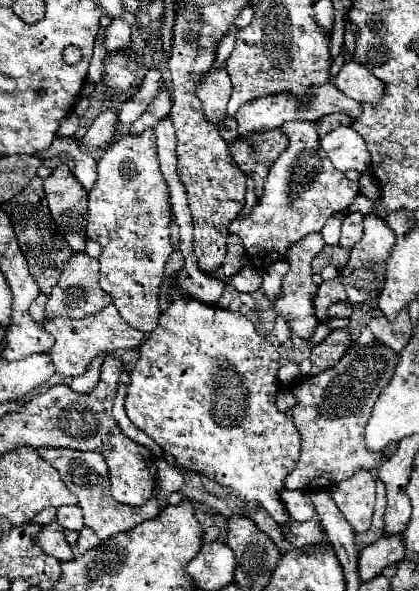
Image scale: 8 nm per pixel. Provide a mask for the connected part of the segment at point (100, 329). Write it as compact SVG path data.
M113 304L103 308L99 314L93 314L89 318L81 318L81 320L69 320L69 318L45 320L45 330L49 334L53 334L57 340L55 346L49 350L49 356L53 360L57 374L61 374L65 378L81 376L89 368L89 364L95 356L111 354L113 350L119 350L119 348L135 348L145 338L145 334L141 330L133 330L121 320L121 316L117 314L117 308L113 308Z

